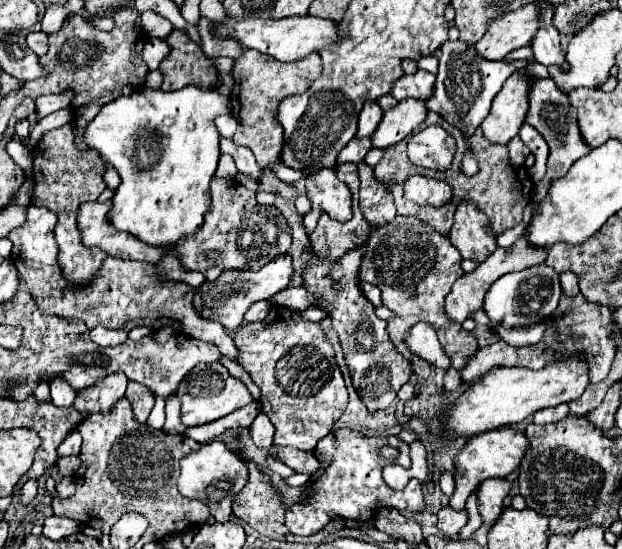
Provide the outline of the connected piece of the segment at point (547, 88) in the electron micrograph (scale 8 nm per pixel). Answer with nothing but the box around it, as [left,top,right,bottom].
[526,77,590,201]

